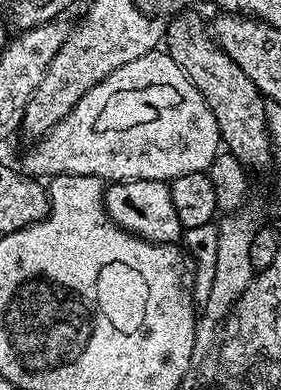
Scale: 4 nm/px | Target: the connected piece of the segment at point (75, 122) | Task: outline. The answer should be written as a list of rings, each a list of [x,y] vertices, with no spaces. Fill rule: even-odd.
[[[152,52],[137,60],[129,60],[117,72],[105,76],[53,128],[34,143],[35,146],[23,158],[22,173],[36,179],[53,179],[58,174],[97,176],[104,183],[129,180],[157,180],[170,183],[177,176],[189,176],[189,172],[207,172],[221,153],[221,135],[209,104],[197,92],[197,88],[181,72],[179,62],[167,54]]]

